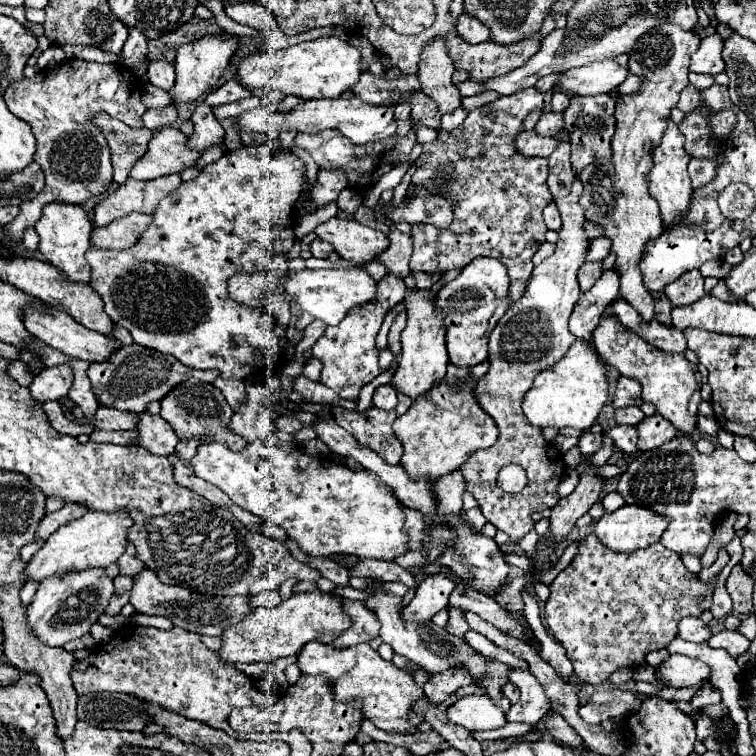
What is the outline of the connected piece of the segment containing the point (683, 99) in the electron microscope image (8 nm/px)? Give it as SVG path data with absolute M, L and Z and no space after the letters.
M692 85L684 87L680 93L680 101L678 101L678 109L688 113L688 111L696 111L696 107L700 107L700 103L704 103L704 99L700 99L700 91Z

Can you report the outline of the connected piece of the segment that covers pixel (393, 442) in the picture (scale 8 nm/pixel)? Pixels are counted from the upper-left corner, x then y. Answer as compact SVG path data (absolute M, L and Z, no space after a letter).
M332 407L332 415L334 421L340 427L344 427L350 435L354 435L354 439L360 445L370 447L390 465L400 463L400 455L404 449L400 447L400 441L392 431L392 423L398 417L394 409L384 411L372 407L370 411L358 413L358 411L346 411L342 407Z

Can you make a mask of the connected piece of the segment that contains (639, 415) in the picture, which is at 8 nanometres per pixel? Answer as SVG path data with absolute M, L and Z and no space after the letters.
M622 407L622 409L616 409L614 419L618 425L636 427L636 423L640 423L644 419L644 413L640 411L640 407Z

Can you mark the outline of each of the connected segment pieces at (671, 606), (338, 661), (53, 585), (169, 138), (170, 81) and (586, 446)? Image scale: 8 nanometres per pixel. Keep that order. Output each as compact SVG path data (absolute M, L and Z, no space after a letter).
M590 533L572 563L556 577L550 585L550 597L546 601L546 623L554 639L566 649L568 659L574 665L574 675L580 683L600 685L608 677L622 669L638 669L646 663L646 655L668 647L668 643L678 635L678 623L684 617L700 617L712 607L714 587L708 587L694 573L690 573L680 557L668 551L662 543L654 543L648 549L638 549L634 553L608 551L594 533Z
M308 643L298 653L298 665L304 675L328 675L338 701L350 703L352 699L362 699L364 715L376 727L402 735L414 735L418 731L416 725L408 721L408 715L412 713L414 703L426 697L422 687L416 685L410 673L400 671L392 661L384 661L368 643L348 649L334 649L332 645L324 643Z
M90 567L88 571L76 571L76 575L62 575L60 579L44 579L40 583L32 603L28 605L28 625L38 639L50 647L62 647L64 643L90 633L90 627L108 607L114 593L114 583L102 567Z
M174 127L160 129L152 137L144 159L134 165L130 175L140 181L150 181L192 167L198 161L200 153L188 149L186 139L188 137Z
M152 61L148 67L148 77L154 87L158 87L162 91L170 91L174 87L174 79L176 79L174 65L166 63L166 61Z
M586 431L586 433L580 437L578 449L582 451L582 455L592 455L592 453L596 453L600 447L602 447L602 435L594 435L594 433Z

